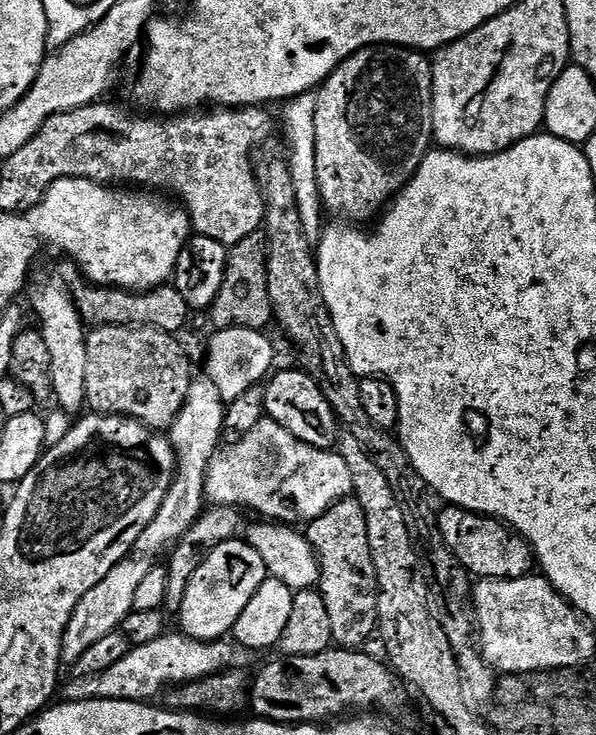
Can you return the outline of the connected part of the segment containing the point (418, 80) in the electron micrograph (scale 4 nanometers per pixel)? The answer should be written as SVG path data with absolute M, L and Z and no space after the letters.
M377 44L374 48L358 50L346 62L328 75L327 80L320 85L315 93L316 105L314 106L314 170L318 178L318 190L320 191L320 203L323 211L329 217L340 222L351 222L353 225L363 225L363 220L375 221L387 209L388 205L396 199L404 187L410 182L410 178L418 170L418 166L430 151L432 134L432 60L425 53L417 52L415 48L398 48L395 44Z

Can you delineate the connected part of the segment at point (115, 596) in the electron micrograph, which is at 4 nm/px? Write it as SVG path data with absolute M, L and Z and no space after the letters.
M129 558L114 566L114 570L110 570L110 574L106 574L106 578L102 578L102 582L98 582L98 586L94 586L94 590L90 590L90 594L86 594L82 602L78 602L62 638L60 658L65 665L71 666L75 660L82 658L82 653L88 647L94 646L94 642L99 642L106 638L106 634L117 631L123 625L124 619L132 613L138 582L146 578L150 567L147 559L136 559L140 560Z

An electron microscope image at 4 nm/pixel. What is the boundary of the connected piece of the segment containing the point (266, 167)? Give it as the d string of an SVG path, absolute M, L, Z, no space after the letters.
M257 159L254 167L256 181L264 199L262 231L268 238L268 297L275 319L278 324L280 320L285 334L300 347L299 367L322 390L326 402L330 402L330 406L336 411L337 421L342 425L343 431L354 434L354 438L362 442L364 449L372 455L378 470L382 470L382 474L386 474L386 479L390 481L394 498L398 498L398 506L402 506L402 514L406 514L406 530L410 530L410 542L414 542L414 550L418 554L420 565L424 567L432 612L438 622L442 622L446 638L450 638L450 646L456 655L464 687L468 689L473 701L491 701L496 694L498 673L492 665L484 661L484 655L480 652L476 614L472 611L473 577L462 566L462 562L458 562L454 550L446 546L437 509L432 509L432 504L428 501L430 489L418 470L414 470L399 439L391 431L374 426L366 410L362 410L361 377L350 366L348 351L342 346L342 338L338 338L338 330L334 330L332 315L324 301L314 250L308 243L298 218L294 178L290 178L287 159Z

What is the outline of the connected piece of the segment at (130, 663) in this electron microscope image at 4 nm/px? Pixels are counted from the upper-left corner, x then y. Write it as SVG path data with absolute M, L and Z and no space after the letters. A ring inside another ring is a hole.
M165 634L146 646L135 646L110 670L102 674L78 676L69 679L69 684L62 688L65 701L70 700L135 700L148 702L160 691L179 686L189 680L201 680L229 668L247 669L249 649L240 647L227 639L193 640L183 634ZM229 642L229 644L227 644ZM164 688L164 689L163 689Z

